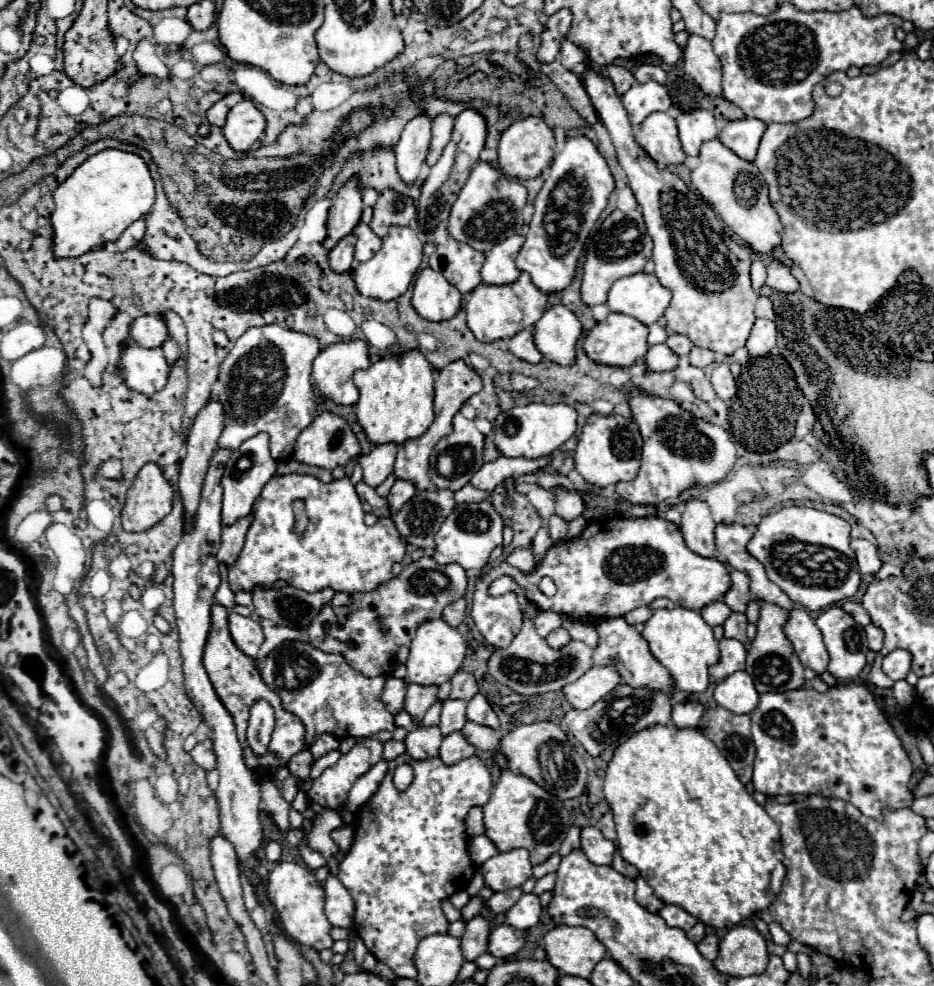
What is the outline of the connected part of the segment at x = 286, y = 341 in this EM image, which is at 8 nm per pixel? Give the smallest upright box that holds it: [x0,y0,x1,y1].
[211,324,319,460]

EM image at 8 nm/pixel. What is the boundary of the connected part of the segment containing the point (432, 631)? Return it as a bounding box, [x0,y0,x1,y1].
[405,618,465,684]

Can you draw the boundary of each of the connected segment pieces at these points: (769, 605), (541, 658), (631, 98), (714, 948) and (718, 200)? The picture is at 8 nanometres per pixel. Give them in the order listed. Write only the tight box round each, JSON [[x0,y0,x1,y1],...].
[[747,598,805,694],[489,602,593,696],[623,82,671,126],[699,934,719,960],[691,138,781,254]]

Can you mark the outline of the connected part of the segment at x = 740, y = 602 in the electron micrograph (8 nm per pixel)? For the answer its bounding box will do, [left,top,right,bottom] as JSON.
[723,570,751,612]

